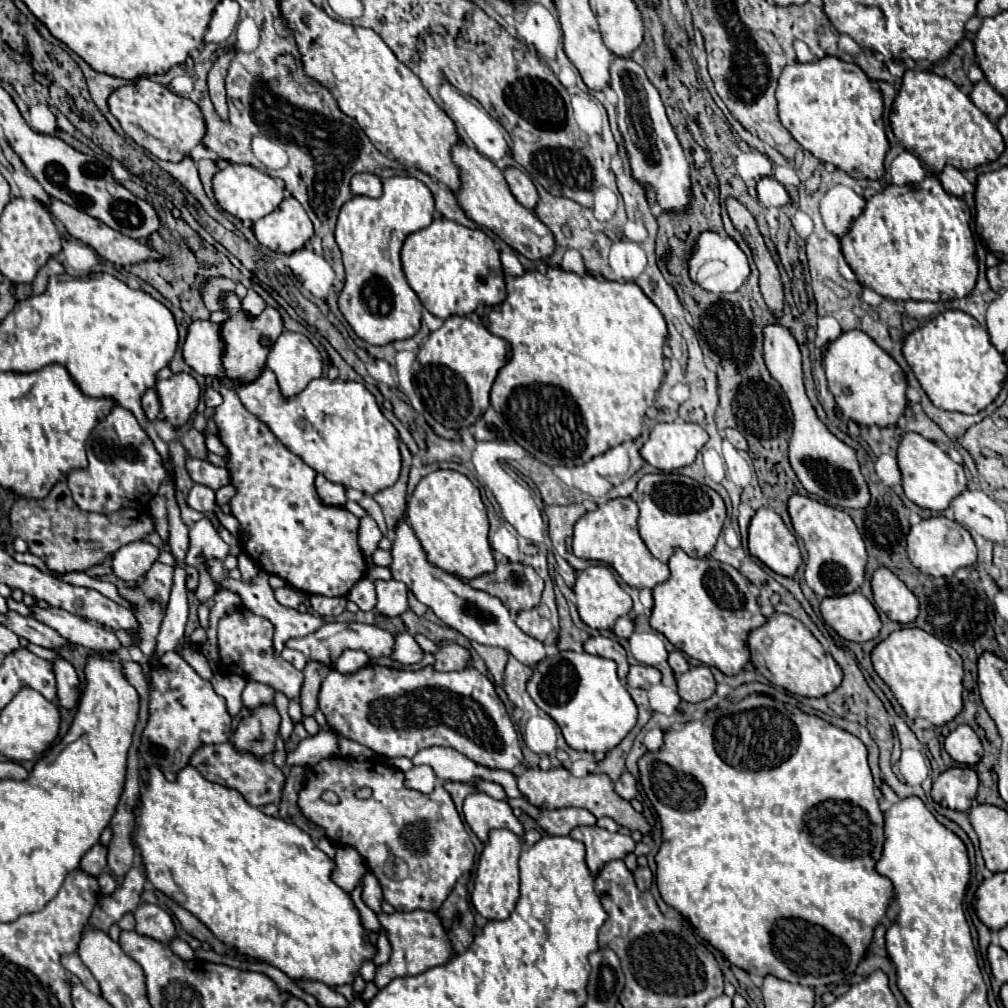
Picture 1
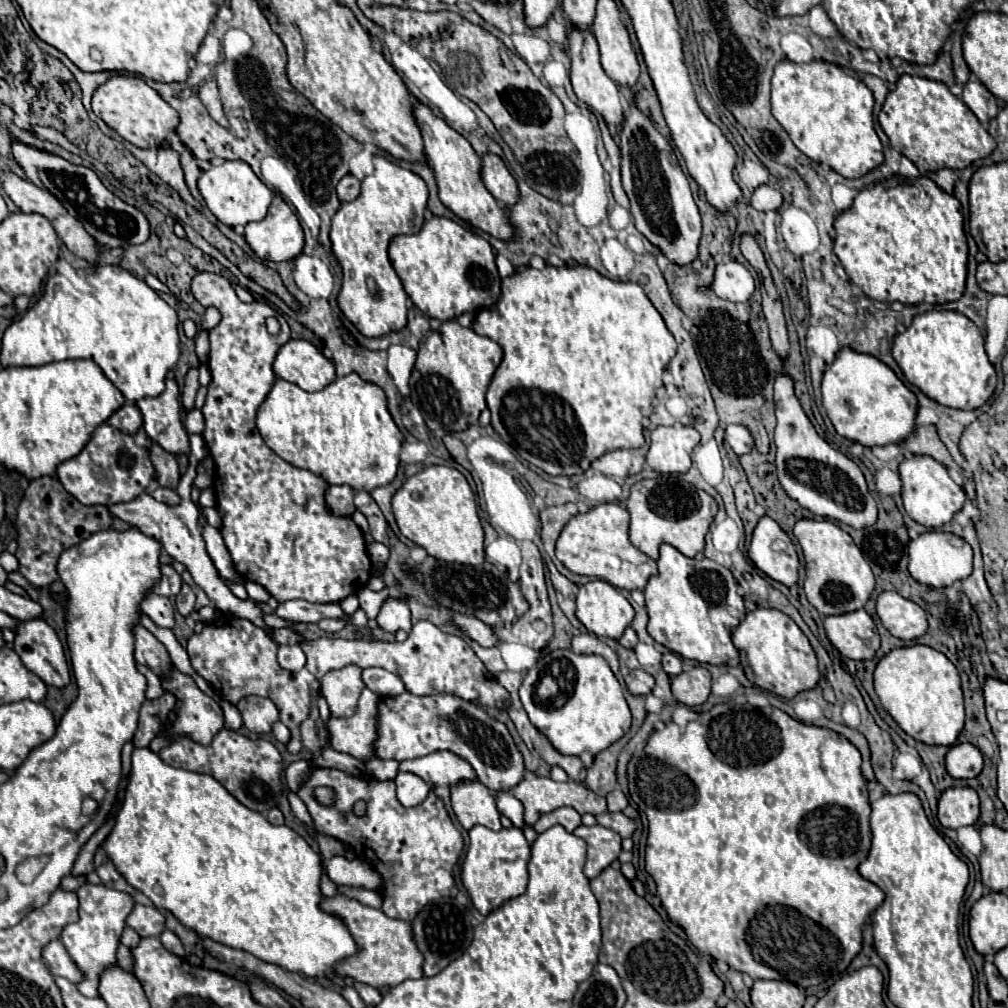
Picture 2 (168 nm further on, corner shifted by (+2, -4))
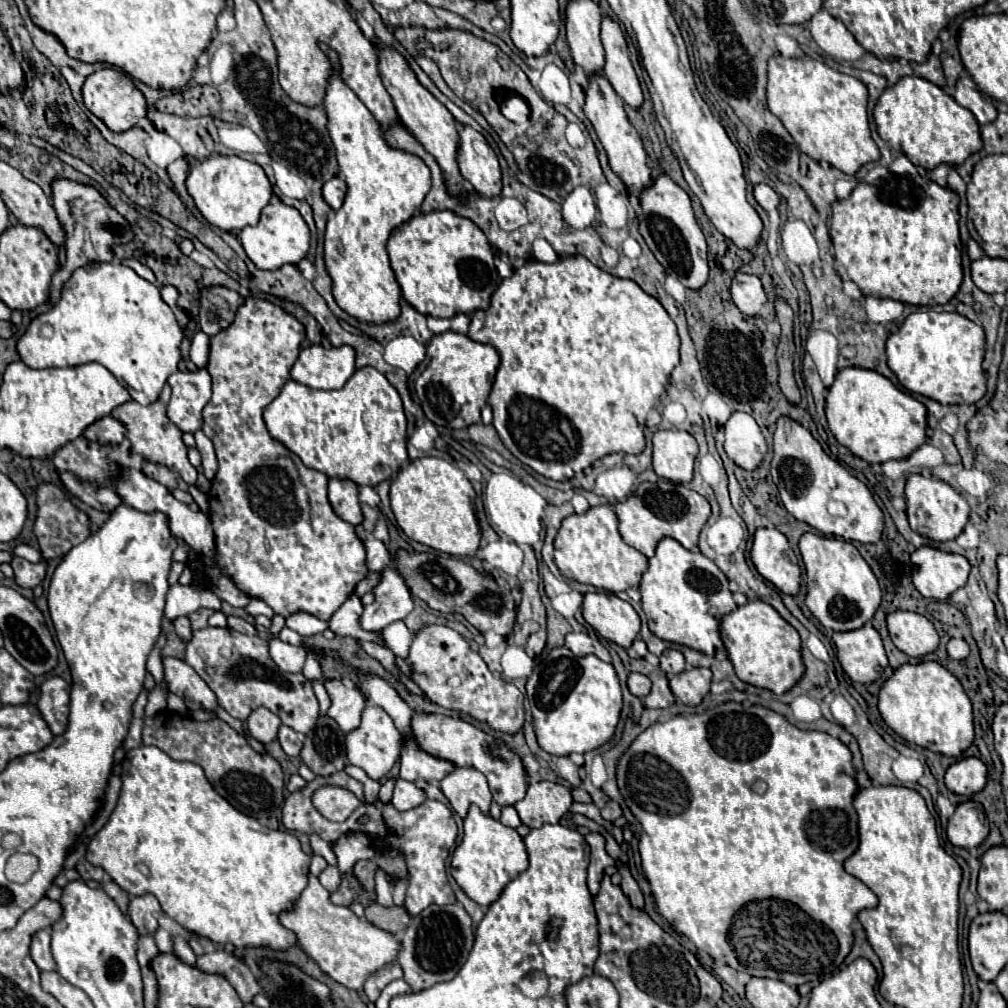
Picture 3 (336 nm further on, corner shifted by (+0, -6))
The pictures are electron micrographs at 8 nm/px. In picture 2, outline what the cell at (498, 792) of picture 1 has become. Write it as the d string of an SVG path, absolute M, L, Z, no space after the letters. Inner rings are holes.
M498 791L496 793L496 807L502 815L506 815L514 827L522 827L524 825L524 819L522 819L522 803L510 793L510 791Z

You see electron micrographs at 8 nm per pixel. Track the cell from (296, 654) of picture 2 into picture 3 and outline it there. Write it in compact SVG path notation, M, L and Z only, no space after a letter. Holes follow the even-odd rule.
M272 639L270 641L270 657L282 671L300 673L302 667L304 667L306 649L304 647L294 647L294 645L284 643L280 639Z

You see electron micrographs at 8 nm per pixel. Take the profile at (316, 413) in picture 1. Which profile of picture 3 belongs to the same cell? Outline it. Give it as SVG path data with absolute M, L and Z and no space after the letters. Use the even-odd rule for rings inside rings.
M374 367L356 369L348 383L338 391L310 389L302 383L288 381L280 395L266 407L264 421L274 439L282 441L292 453L296 453L304 465L322 471L328 477L350 479L356 485L376 487L380 481L394 477L402 463L408 461L406 453L406 415L398 391L388 383L388 379Z

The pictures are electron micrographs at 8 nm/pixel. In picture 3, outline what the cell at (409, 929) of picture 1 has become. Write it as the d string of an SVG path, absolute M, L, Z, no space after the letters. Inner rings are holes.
M308 873L308 885L298 901L290 909L282 911L278 919L296 935L296 943L320 965L324 973L350 989L360 989L370 973L392 963L400 951L400 943L394 935L370 925L366 919L358 919L348 907L332 905L330 893L312 873Z

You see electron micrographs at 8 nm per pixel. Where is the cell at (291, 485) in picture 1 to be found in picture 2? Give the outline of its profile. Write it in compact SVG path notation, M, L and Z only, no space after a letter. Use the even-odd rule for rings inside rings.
M198 273L190 283L194 299L204 307L216 307L222 313L222 321L210 331L210 355L208 367L212 373L212 381L208 385L206 403L202 407L202 415L206 421L206 429L202 433L208 453L216 463L216 509L222 515L222 537L232 555L234 569L248 581L256 581L270 591L278 601L288 599L306 599L310 603L338 603L348 595L362 591L372 577L372 561L366 551L364 535L360 527L352 519L336 517L328 511L324 503L324 491L328 483L314 475L308 469L294 467L280 459L260 437L254 417L268 395L276 375L272 371L274 355L280 345L290 339L290 327L286 319L268 303L254 301L242 303L230 281L222 275L214 273ZM272 315L278 319L282 331L280 335L270 335L266 331L266 317Z

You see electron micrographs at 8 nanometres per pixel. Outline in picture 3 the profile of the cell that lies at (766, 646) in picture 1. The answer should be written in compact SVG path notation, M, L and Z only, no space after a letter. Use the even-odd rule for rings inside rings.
M754 599L736 607L720 619L720 637L728 651L728 659L734 665L736 677L744 683L770 689L772 693L786 693L794 687L796 677L804 673L800 657L800 635L788 625L772 605Z

